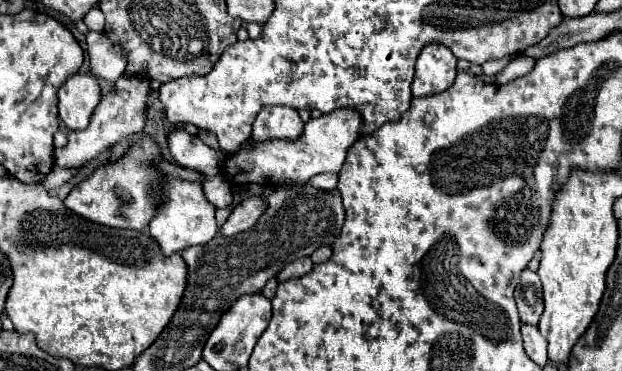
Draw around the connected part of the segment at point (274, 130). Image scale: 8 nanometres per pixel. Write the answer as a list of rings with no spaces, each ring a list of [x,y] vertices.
[[[265,106],[253,122],[253,134],[245,142],[245,148],[255,148],[257,142],[269,142],[275,138],[297,140],[303,134],[305,122],[299,118],[295,108],[287,106]]]

